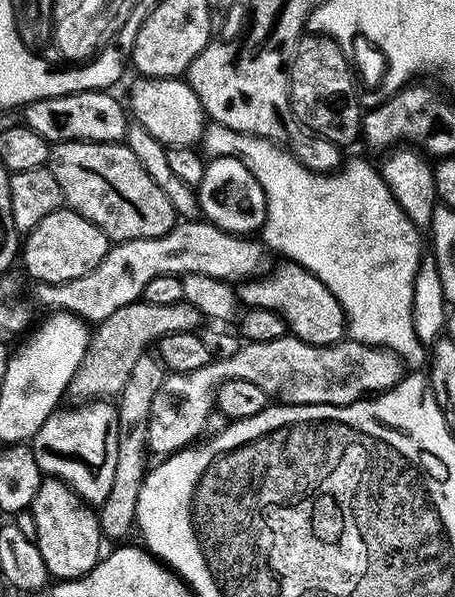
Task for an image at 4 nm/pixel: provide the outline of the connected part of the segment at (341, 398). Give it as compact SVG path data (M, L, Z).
M293 335L267 343L249 343L231 358L214 360L209 366L187 374L170 374L159 391L149 423L149 448L160 457L174 456L182 449L191 447L208 430L209 421L218 406L218 393L230 381L251 382L261 387L271 399L283 405L354 405L369 394L387 392L400 384L406 376L407 367L403 358L391 349L376 349L347 339L329 348L321 348L298 340Z

